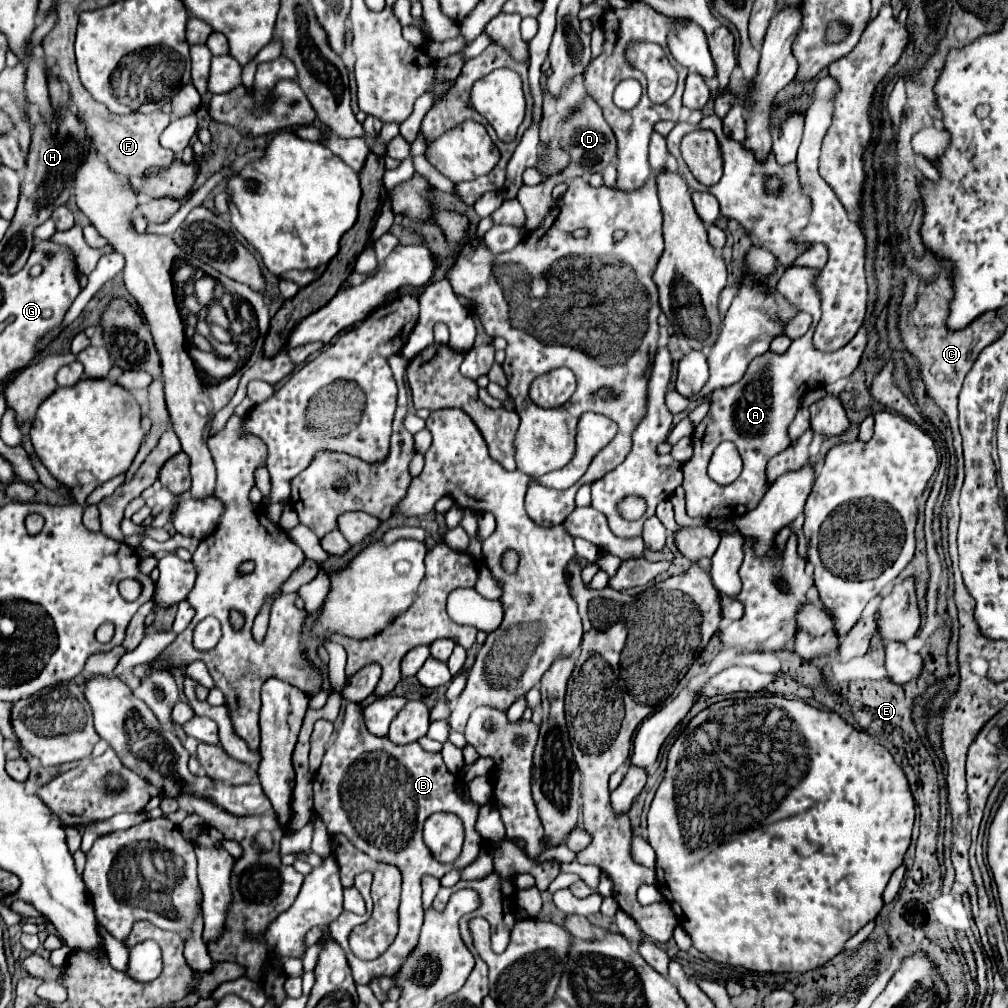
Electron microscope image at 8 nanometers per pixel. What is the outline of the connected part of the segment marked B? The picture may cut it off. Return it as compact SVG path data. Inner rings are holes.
M348 702L346 706L346 716L344 716L344 724L338 732L338 738L334 742L334 746L330 746L324 754L324 760L322 760L322 766L320 770L316 772L314 776L314 812L320 816L320 820L326 824L328 832L330 834L344 834L358 850L362 850L364 854L376 858L376 860L382 860L382 862L388 862L388 864L394 864L400 868L402 872L402 906L400 906L400 932L396 936L396 942L390 944L390 948L376 960L372 962L366 962L366 960L360 960L352 954L350 946L348 946L348 934L352 932L354 926L366 922L370 918L373 911L373 901L371 898L371 884L372 874L360 874L356 876L354 880L354 886L360 890L360 894L364 894L364 900L366 900L366 914L358 916L354 912L348 912L344 910L332 924L330 924L330 930L332 930L332 938L340 944L340 948L344 950L346 954L346 960L348 960L348 966L352 970L352 978L354 982L360 982L360 984L368 984L370 978L374 976L380 976L380 974L386 974L386 976L392 976L400 964L404 962L404 958L410 954L410 950L416 946L418 942L418 934L420 934L420 926L422 926L422 916L424 916L424 908L422 908L422 888L420 888L420 878L424 874L432 874L436 878L442 878L448 870L452 868L466 868L472 860L478 858L480 850L486 846L486 842L482 840L482 836L474 830L474 824L476 824L476 818L478 818L478 810L480 806L478 804L468 804L464 802L458 794L456 794L456 788L460 786L460 778L452 772L448 772L448 768L444 766L442 762L442 754L440 752L426 752L422 750L422 746L418 742L412 742L408 746L398 746L394 742L388 740L388 736L374 736L366 730L364 726L364 718L362 718L362 708L358 704L352 704ZM434 812L452 812L456 816L460 816L460 820L464 822L464 850L462 854L458 856L458 860L454 860L452 864L440 864L438 860L434 860L432 852L428 852L426 844L424 844L424 838L422 838L422 826L426 822L428 816L432 816Z

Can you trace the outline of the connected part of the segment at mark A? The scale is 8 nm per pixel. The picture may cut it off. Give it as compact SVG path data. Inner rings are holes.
M788 268L776 286L778 292L794 308L798 308L798 312L808 312L814 318L810 330L804 336L792 340L792 344L784 354L776 354L768 350L764 356L756 356L748 364L748 370L740 382L726 388L718 388L710 394L710 410L692 434L694 454L688 462L682 464L682 472L684 472L682 488L686 492L686 510L690 518L732 520L756 508L768 490L766 488L768 460L780 454L784 448L788 448L788 444L792 444L788 436L788 424L792 422L792 416L796 416L796 412L800 410L804 392L846 378L858 366L868 342L868 334L864 328L860 328L854 340L848 342L838 352L820 352L812 346L812 334L821 318L820 302L814 290L816 274L818 270L814 268ZM724 440L736 442L736 448L744 462L742 474L732 484L726 486L714 482L708 476L708 462L712 458L712 452Z

